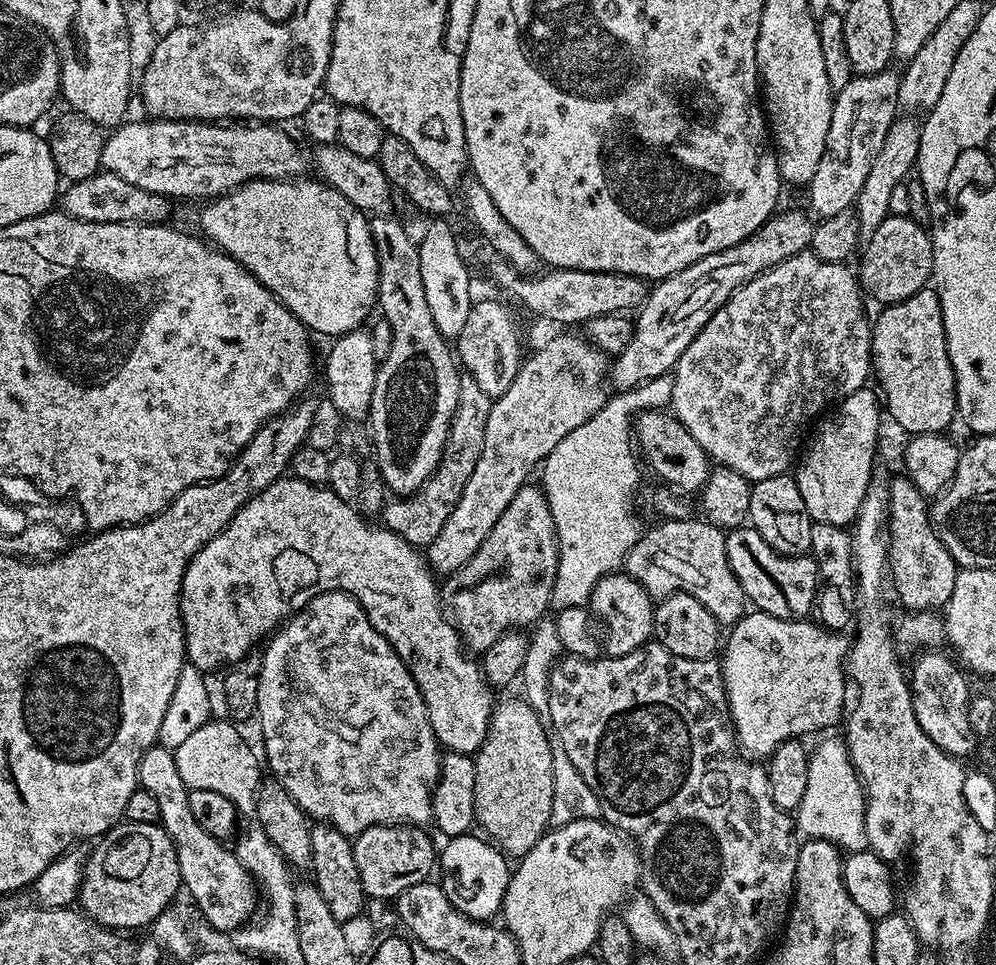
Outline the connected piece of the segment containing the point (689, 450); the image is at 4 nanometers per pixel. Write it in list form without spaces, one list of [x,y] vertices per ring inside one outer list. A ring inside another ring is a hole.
[[[649,410],[639,413],[634,420],[634,444],[643,463],[648,463],[668,483],[665,485],[684,494],[696,494],[707,482],[709,456],[704,453],[702,446],[698,446],[698,442],[694,442],[694,434],[690,434],[690,430],[686,430],[686,426],[682,426],[680,419],[671,411]]]

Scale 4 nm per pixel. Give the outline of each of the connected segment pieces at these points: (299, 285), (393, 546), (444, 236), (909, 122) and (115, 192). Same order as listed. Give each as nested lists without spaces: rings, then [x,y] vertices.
[[[313,178],[313,180],[304,179],[251,180],[235,188],[233,192],[227,192],[224,196],[209,199],[201,207],[205,208],[200,212],[200,229],[198,229],[198,232],[205,241],[211,242],[221,252],[225,252],[230,258],[238,261],[243,268],[248,268],[254,273],[258,282],[262,282],[262,286],[266,286],[266,290],[273,292],[288,307],[290,314],[294,314],[294,318],[303,322],[309,333],[316,335],[317,332],[320,336],[328,336],[327,338],[345,336],[350,330],[365,327],[366,321],[364,319],[371,312],[374,312],[378,304],[376,295],[378,290],[378,258],[376,257],[376,247],[372,241],[372,225],[369,217],[357,210],[350,202],[346,202],[346,198],[342,194],[338,194],[338,190],[334,190],[330,185],[316,178]]]
[[[295,478],[275,480],[270,486],[266,486],[266,490],[262,490],[262,494],[258,494],[246,501],[238,510],[238,514],[234,514],[232,521],[214,539],[206,542],[206,546],[202,550],[198,550],[198,554],[194,554],[194,558],[188,563],[188,569],[182,578],[180,617],[184,623],[184,646],[187,663],[192,664],[205,674],[211,673],[211,668],[216,668],[219,664],[231,666],[251,653],[260,639],[263,641],[265,638],[271,637],[287,621],[289,616],[295,616],[297,612],[301,612],[315,596],[339,590],[350,594],[359,602],[362,610],[366,610],[366,614],[370,618],[370,624],[378,630],[378,634],[382,634],[386,638],[386,642],[390,642],[390,646],[398,654],[398,658],[402,658],[402,662],[410,670],[410,674],[426,702],[426,710],[430,714],[430,726],[434,730],[436,741],[440,743],[441,749],[448,752],[474,754],[482,746],[492,721],[492,709],[494,707],[492,695],[494,695],[494,689],[488,683],[483,667],[477,661],[475,664],[471,660],[471,658],[473,659],[471,655],[468,655],[469,657],[464,656],[466,645],[460,639],[460,633],[455,623],[445,613],[445,617],[440,613],[440,604],[442,608],[442,588],[439,583],[436,585],[437,577],[432,569],[428,567],[425,553],[410,542],[406,542],[398,534],[394,534],[390,529],[383,526],[375,528],[374,525],[367,524],[363,519],[367,520],[349,501],[338,498],[338,494],[334,494],[331,488]]]
[[[444,218],[427,221],[428,229],[425,230],[424,237],[419,237],[418,240],[418,263],[422,270],[422,287],[426,290],[426,303],[430,305],[434,326],[438,326],[445,340],[452,342],[462,334],[462,326],[466,326],[466,318],[470,318],[474,295],[472,296],[472,280],[468,277],[468,268],[464,265],[460,244],[456,241],[456,232],[448,222]]]
[[[897,117],[897,120],[890,126],[890,130],[887,131],[886,141],[883,142],[882,149],[878,152],[878,158],[874,158],[870,175],[866,177],[866,182],[862,185],[862,190],[856,199],[854,207],[858,214],[861,237],[872,236],[874,230],[878,230],[878,226],[882,226],[882,222],[893,211],[892,199],[895,198],[896,191],[899,188],[901,191],[905,180],[911,175],[910,170],[913,171],[916,165],[922,126],[915,117],[905,117]]]
[[[95,172],[90,178],[73,180],[59,193],[59,207],[68,216],[82,222],[110,222],[111,224],[163,224],[172,212],[173,201],[162,194],[142,190],[118,178],[118,174]]]

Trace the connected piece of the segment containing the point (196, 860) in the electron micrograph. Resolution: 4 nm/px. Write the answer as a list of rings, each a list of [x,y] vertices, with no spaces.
[[[159,746],[146,750],[146,754],[142,754],[142,762],[138,766],[138,778],[140,779],[139,787],[150,790],[150,794],[154,794],[154,799],[158,802],[159,825],[166,830],[166,834],[170,834],[170,838],[176,847],[180,883],[183,891],[185,893],[188,891],[192,895],[192,900],[196,903],[197,910],[204,915],[205,922],[210,927],[217,928],[218,931],[225,932],[225,934],[231,934],[236,929],[244,927],[253,919],[258,908],[256,882],[246,870],[246,866],[242,866],[242,862],[238,862],[235,851],[226,846],[225,841],[215,840],[213,836],[206,834],[206,830],[202,830],[202,826],[198,826],[198,822],[194,822],[194,814],[190,814],[190,798],[188,797],[190,789],[186,786],[186,782],[182,782],[182,777],[178,774],[175,751]]]

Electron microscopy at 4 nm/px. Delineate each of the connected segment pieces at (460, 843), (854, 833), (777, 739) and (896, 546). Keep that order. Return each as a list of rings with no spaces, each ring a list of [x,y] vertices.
[[[472,835],[453,836],[445,848],[439,849],[438,864],[439,867],[444,867],[444,877],[439,877],[438,883],[446,898],[450,898],[459,912],[472,920],[492,922],[501,915],[513,869],[510,866],[508,868],[509,857],[495,844],[483,835]]]
[[[843,739],[824,740],[816,749],[813,747],[808,758],[806,794],[802,794],[802,802],[794,812],[799,835],[813,840],[828,840],[848,854],[863,852],[868,848],[865,805],[864,785],[848,757],[847,743]]]
[[[748,610],[737,624],[731,625],[729,632],[732,633],[729,636],[727,633],[723,641],[722,667],[728,713],[732,716],[732,727],[739,747],[749,757],[771,757],[773,750],[782,742],[804,738],[807,732],[820,732],[823,728],[832,728],[839,720],[841,723],[842,713],[845,711],[845,664],[850,640],[847,635],[829,632],[823,624],[819,622],[811,624],[810,621],[808,618],[799,620],[774,618],[759,610]]]
[[[900,474],[897,480],[890,483],[890,498],[888,499],[888,571],[890,573],[890,584],[896,587],[896,596],[905,604],[908,612],[930,612],[943,609],[948,603],[950,594],[954,594],[954,578],[958,566],[942,546],[942,542],[932,529],[932,518],[930,515],[930,504],[923,494],[914,486],[914,482],[907,475]]]

